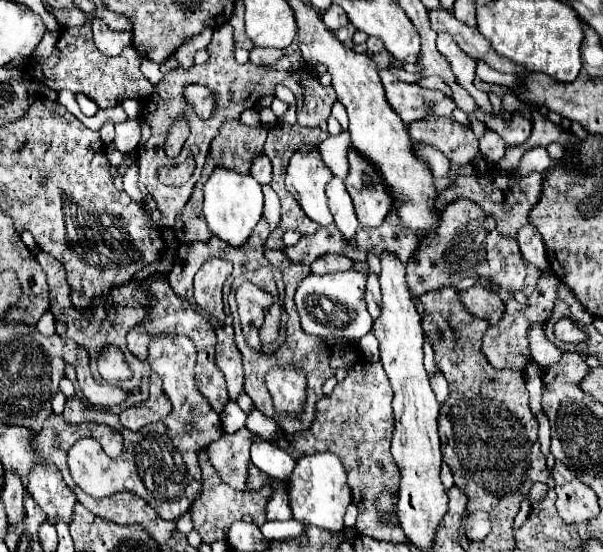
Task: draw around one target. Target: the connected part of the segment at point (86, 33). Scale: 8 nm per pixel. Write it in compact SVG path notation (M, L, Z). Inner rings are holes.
M87 21L83 27L65 29L53 53L47 59L31 59L27 73L31 79L37 79L47 87L85 93L99 107L111 107L127 98L145 100L153 93L153 85L141 73L140 65L141 55L133 47L127 47L119 57L101 55L93 43L91 21Z

